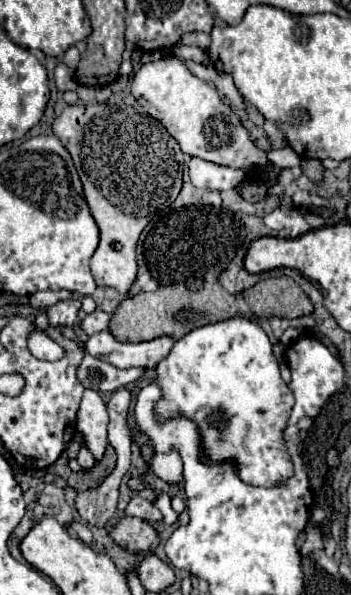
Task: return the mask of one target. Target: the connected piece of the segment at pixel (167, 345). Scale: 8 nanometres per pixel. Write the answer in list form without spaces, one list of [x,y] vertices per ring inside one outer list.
[[[101,331],[99,335],[91,335],[87,341],[87,351],[117,367],[117,369],[129,369],[129,367],[155,367],[163,357],[167,357],[169,349],[173,347],[171,337],[159,337],[145,343],[121,343],[111,333]]]

